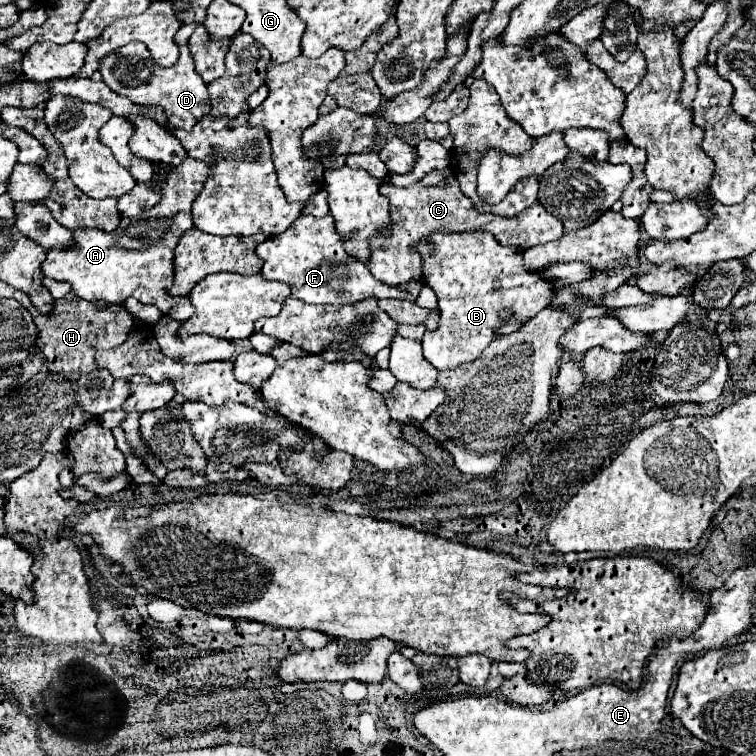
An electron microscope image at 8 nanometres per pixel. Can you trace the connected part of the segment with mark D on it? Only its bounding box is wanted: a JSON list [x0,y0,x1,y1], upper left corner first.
[99,25,211,129]

